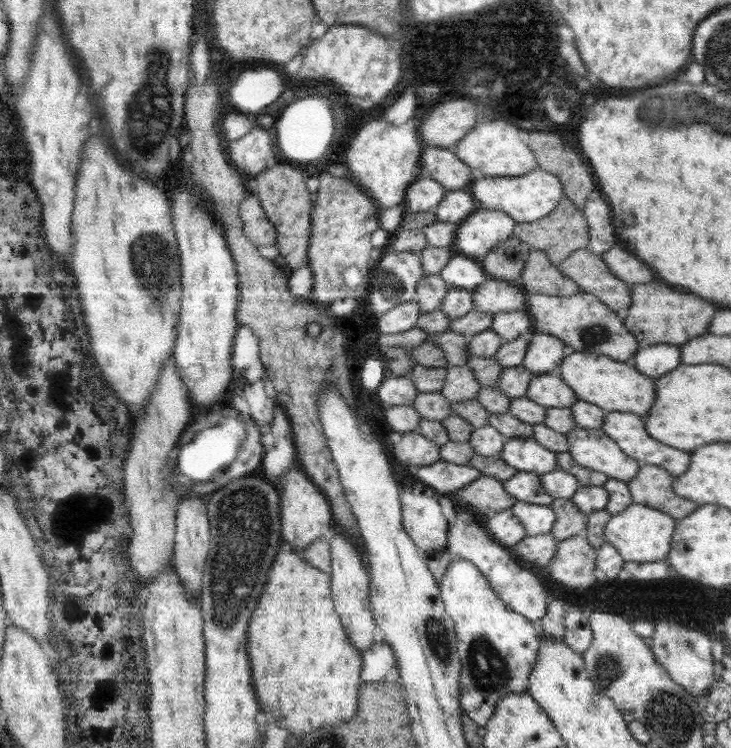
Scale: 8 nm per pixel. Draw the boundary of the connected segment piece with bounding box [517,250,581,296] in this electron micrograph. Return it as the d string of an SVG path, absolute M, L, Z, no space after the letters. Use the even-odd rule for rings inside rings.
M542 250L529 252L517 283L527 293L548 296L572 296L581 292L579 286L571 278L564 276Z

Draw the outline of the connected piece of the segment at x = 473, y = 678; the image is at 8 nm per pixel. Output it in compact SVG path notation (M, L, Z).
M464 559L452 563L439 583L441 599L448 616L454 621L456 631L456 650L460 664L461 710L480 727L487 725L494 714L497 702L511 692L527 692L530 673L537 663L539 655L539 628L527 618L510 610L489 585L488 579L472 564Z

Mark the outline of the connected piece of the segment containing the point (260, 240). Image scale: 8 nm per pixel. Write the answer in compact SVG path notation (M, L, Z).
M257 195L245 198L239 206L243 232L256 246L274 246L276 242L275 226L268 221L268 216L260 204Z

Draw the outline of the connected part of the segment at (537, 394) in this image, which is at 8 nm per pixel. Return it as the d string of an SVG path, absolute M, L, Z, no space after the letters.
M542 373L532 377L525 398L544 407L572 407L578 400L576 393L557 373Z

